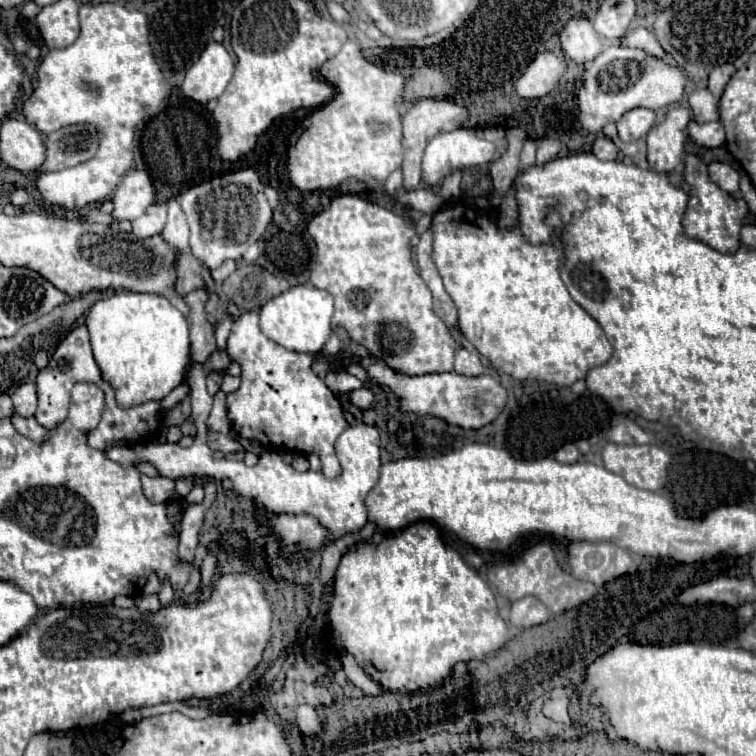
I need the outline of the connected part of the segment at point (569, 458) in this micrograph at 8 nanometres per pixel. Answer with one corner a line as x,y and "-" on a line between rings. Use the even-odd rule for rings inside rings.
566,443
566,445
562,445
558,451
556,451
556,455
554,455
560,463
576,463
576,459
580,457
580,451
578,451
578,447
574,445
574,443

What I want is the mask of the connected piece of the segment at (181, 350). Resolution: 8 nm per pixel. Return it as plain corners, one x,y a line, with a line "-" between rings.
118,291
94,303
90,313
86,315
86,327
90,331
90,345
94,359
102,371
102,379
112,385
118,407
126,409
126,407
142,405
144,401
162,401
172,389
184,383
186,371
190,367
188,323
184,315
170,305
166,297
152,293

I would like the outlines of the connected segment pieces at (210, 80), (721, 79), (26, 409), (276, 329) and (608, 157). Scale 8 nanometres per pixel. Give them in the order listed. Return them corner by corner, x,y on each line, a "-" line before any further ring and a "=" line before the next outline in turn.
210,41
202,51
200,59
188,69
182,83
186,97
208,103
224,93
234,75
234,61
222,43
=
730,63
720,65
720,67
716,67
716,69
710,73
710,93
712,93
716,99
722,97
722,91
724,91
728,79
732,77
732,73
734,73
734,65
730,65
=
24,383
12,393
14,409
22,417
32,417
36,413
36,385
34,383
=
296,285
288,291
272,297
260,307
260,329
274,343
296,353
320,353
332,333
334,297
328,291
320,291
308,285
=
594,143
594,153
602,159
602,161
614,161
616,159
616,147
614,145
606,145
606,143

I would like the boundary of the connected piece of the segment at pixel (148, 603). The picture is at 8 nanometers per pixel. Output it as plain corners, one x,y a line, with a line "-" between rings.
148,595
148,597
136,599
136,609
138,609
138,611
150,611
150,613
156,613
156,611
160,609
158,597
156,597
156,595

